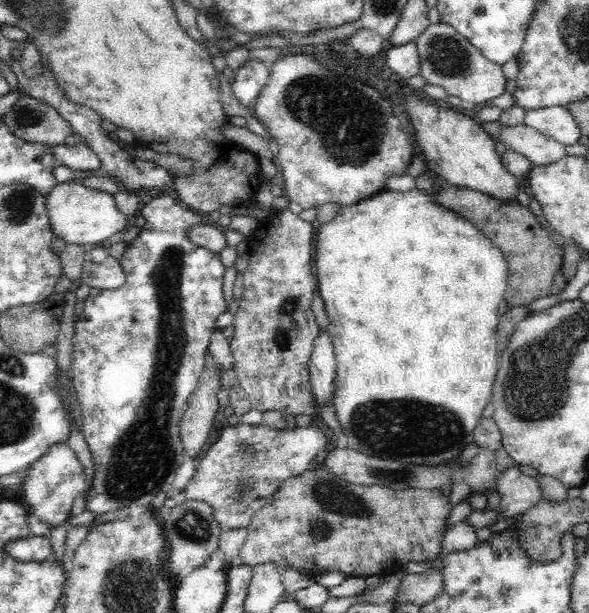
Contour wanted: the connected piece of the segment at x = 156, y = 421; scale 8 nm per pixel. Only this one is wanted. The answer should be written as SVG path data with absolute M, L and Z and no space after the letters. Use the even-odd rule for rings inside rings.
M172 189L164 191L154 196L141 209L141 215L146 219L140 234L135 240L132 240L123 256L119 258L123 272L126 273L126 284L123 287L102 290L97 296L88 296L85 299L84 310L82 314L75 317L73 323L74 335L72 338L73 360L71 368L73 371L73 386L77 395L77 401L82 413L82 433L87 445L89 446L92 459L94 459L94 479L91 485L85 489L86 511L92 512L95 516L105 515L106 513L121 509L128 509L130 505L150 507L154 489L164 485L164 481L174 475L176 469L182 465L185 459L185 452L179 437L179 423L186 409L186 403L191 393L196 389L200 374L203 372L205 357L208 354L208 346L211 335L217 329L216 317L221 313L226 313L227 307L222 292L222 280L226 267L222 265L220 254L214 254L204 247L196 247L188 240L188 231L190 227L210 223L208 215L198 213L188 209L183 203L180 203L174 196Z

